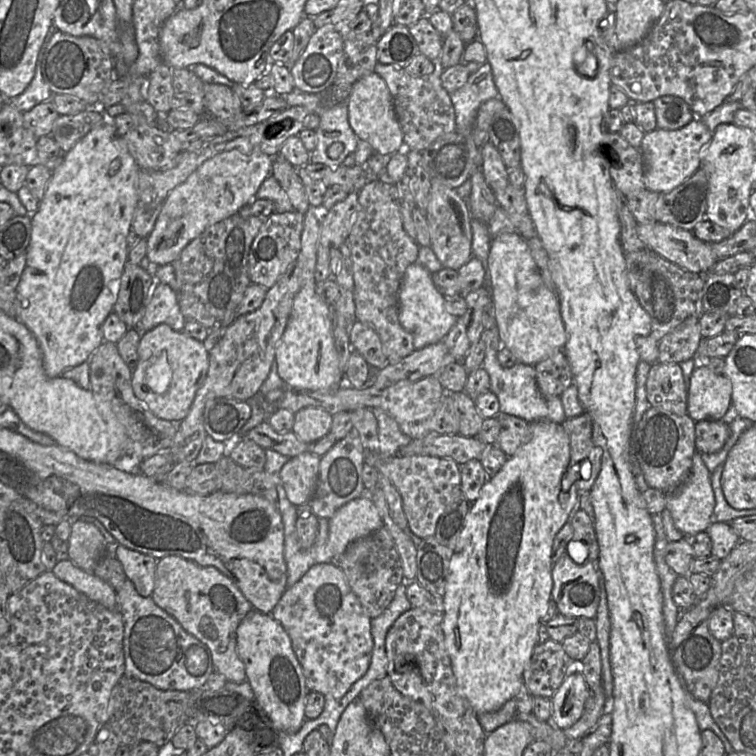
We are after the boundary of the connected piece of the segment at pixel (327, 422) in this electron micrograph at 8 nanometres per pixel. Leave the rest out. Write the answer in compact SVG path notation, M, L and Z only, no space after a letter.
M303 408L295 413L292 431L303 442L315 443L330 432L332 416L322 408Z

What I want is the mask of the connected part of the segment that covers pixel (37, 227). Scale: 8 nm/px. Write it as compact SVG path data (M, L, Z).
M105 118L105 123L92 129L68 152L63 154L62 162L51 173L37 210L31 213L31 237L26 248L26 264L16 287L16 320L24 324L36 338L42 354L43 370L50 378L61 377L64 371L89 361L91 355L104 341L102 325L113 311L119 293L121 275L127 262L127 254L131 249L127 246L126 240L131 230L131 221L138 202L138 174L139 167L128 150L126 140L116 133L114 118Z

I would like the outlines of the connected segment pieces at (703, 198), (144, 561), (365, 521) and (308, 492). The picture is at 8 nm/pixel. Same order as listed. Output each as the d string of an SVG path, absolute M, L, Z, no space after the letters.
M700 167L681 185L660 194L656 203L656 222L692 231L706 218L708 189L708 174Z
M122 545L116 547L115 557L121 563L127 579L133 583L137 593L142 597L151 596L155 585L157 560Z
M368 495L349 501L329 519L328 542L333 558L340 558L351 542L382 526L380 513Z
M305 452L291 458L281 469L280 478L288 500L295 506L309 503L316 490L319 456Z

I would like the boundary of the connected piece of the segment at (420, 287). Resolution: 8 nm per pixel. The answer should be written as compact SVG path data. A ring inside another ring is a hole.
M415 262L408 266L398 293L398 316L401 326L413 336L415 350L443 341L457 321L448 312L445 297L436 289L432 273Z

